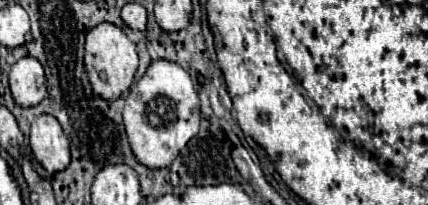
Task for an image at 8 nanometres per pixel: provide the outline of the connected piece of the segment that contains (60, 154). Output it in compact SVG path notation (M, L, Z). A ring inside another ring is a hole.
M40 114L32 122L30 146L48 172L60 172L70 164L70 142L52 114Z

